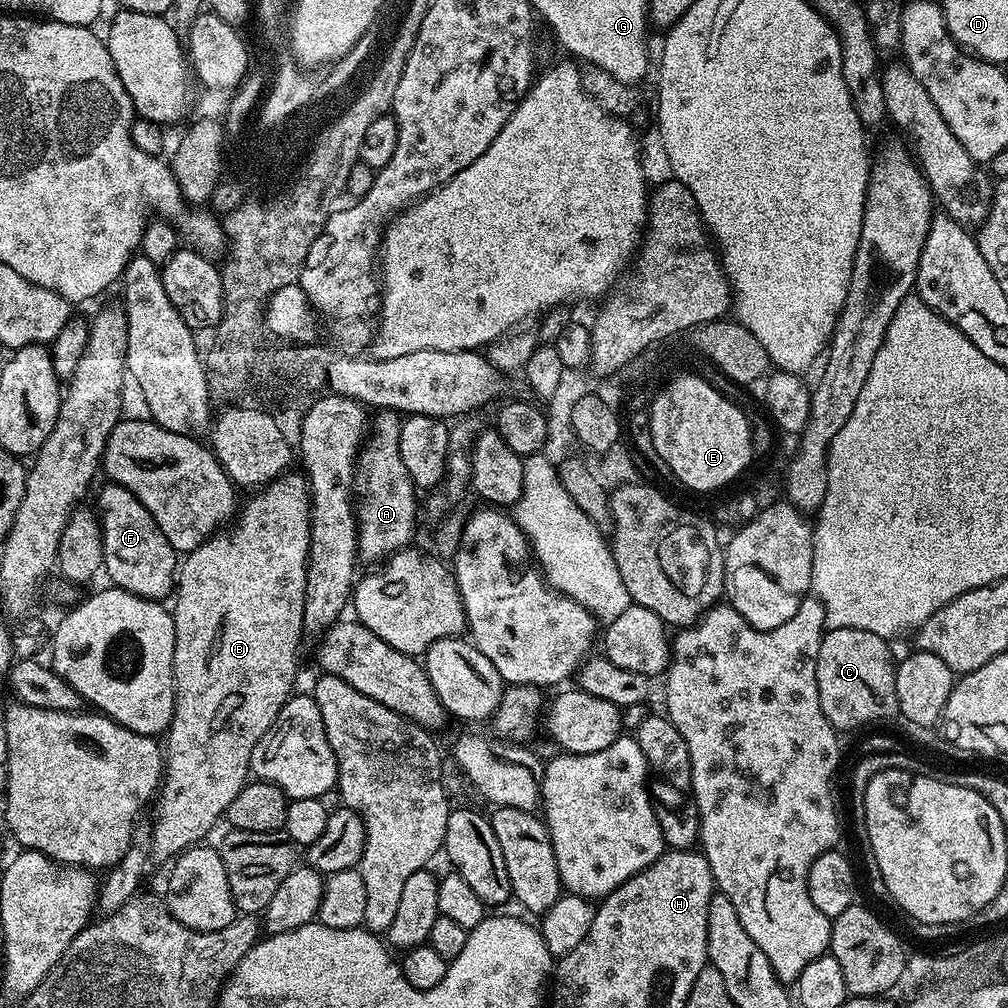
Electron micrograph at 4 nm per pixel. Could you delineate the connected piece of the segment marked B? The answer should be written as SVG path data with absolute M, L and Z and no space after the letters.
M288 470L280 475L276 479L270 481L268 484L261 487L259 490L253 491L252 497L248 501L243 501L242 507L239 509L238 515L235 517L234 523L227 529L228 536L222 536L223 534L211 535L208 540L204 540L200 545L191 552L187 553L179 561L178 564L178 575L174 585L174 601L176 605L171 605L170 611L174 618L174 630L176 631L176 637L174 638L174 682L176 683L176 701L174 702L174 714L172 715L172 725L169 726L166 733L166 763L164 765L164 775L162 777L162 787L158 792L158 799L155 801L156 804L156 821L152 824L152 840L150 839L150 852L153 857L156 856L160 860L171 861L173 858L180 855L181 852L186 848L199 845L200 840L212 827L215 826L219 820L227 813L230 802L234 802L234 798L238 798L238 794L244 788L245 784L249 783L250 780L250 758L252 757L252 751L254 746L262 738L262 734L266 734L266 730L270 730L270 726L278 718L278 714L282 710L282 706L288 700L289 696L293 695L294 689L292 688L296 684L296 655L300 652L300 636L305 635L304 630L304 603L306 602L306 582L308 581L308 551L310 550L310 522L312 521L312 502L310 499L310 493L308 491L307 479L299 471L293 472Z

